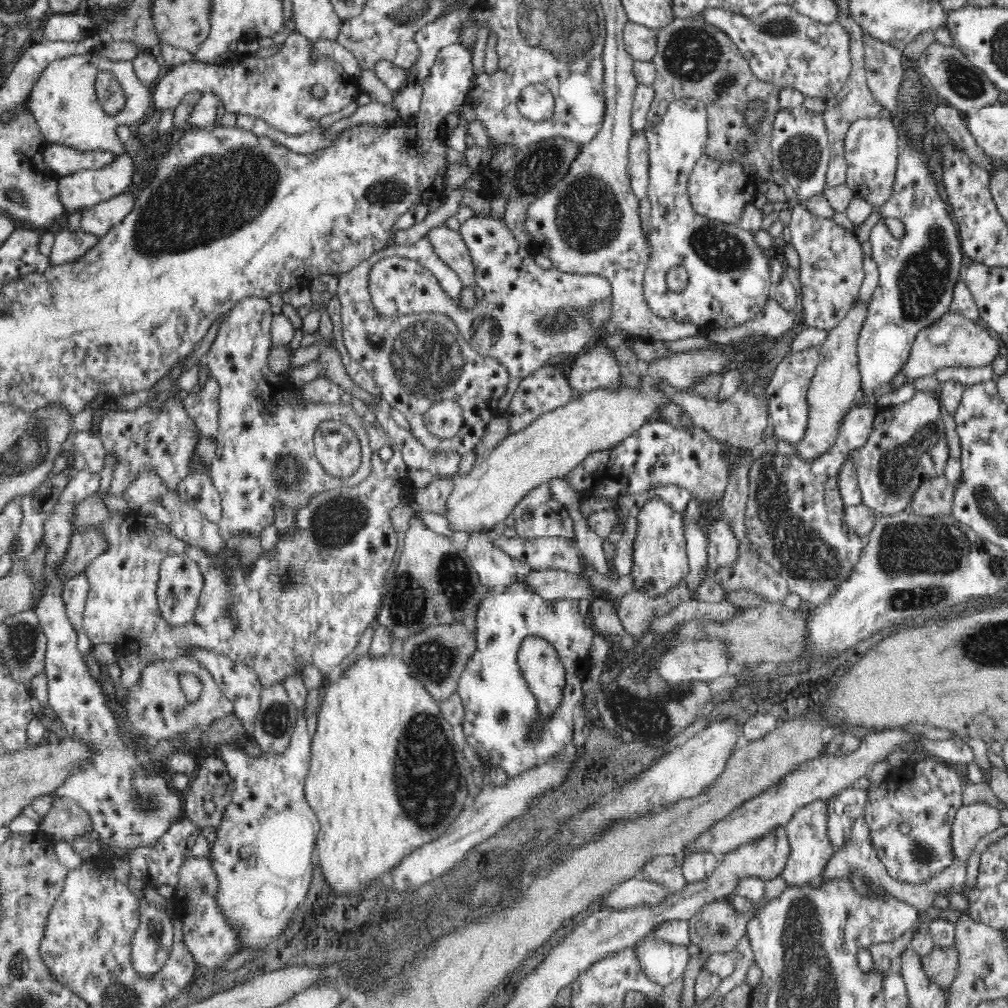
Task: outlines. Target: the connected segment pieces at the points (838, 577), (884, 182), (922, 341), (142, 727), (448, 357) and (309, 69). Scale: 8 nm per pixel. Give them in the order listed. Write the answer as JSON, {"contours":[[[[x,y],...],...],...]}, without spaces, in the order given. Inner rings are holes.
{"contours":[[[[872,402],[852,407],[842,420],[835,446],[822,458],[804,461],[803,458],[795,456],[764,452],[762,456],[753,460],[751,466],[748,466],[749,497],[744,525],[748,529],[752,549],[782,575],[789,593],[798,594],[804,606],[820,606],[828,600],[830,594],[836,593],[838,588],[849,580],[850,572],[854,569],[854,564],[858,562],[864,548],[858,534],[848,528],[843,521],[845,504],[839,493],[838,471],[841,464],[846,459],[850,459],[854,450],[860,450],[868,442],[877,409],[877,404]]],[[[893,117],[861,118],[847,130],[843,146],[847,164],[845,183],[872,206],[880,207],[892,198],[901,141],[900,129]]],[[[948,312],[940,321],[917,335],[909,360],[895,382],[903,382],[906,377],[916,380],[933,376],[946,368],[986,367],[992,365],[999,353],[1003,353],[1002,344],[988,328],[966,319],[962,314]]],[[[184,656],[172,660],[159,659],[145,665],[137,683],[128,692],[124,692],[122,710],[135,732],[148,736],[154,742],[184,737],[184,744],[189,748],[198,744],[201,734],[208,731],[214,721],[232,713],[233,706],[210,671],[196,659]],[[184,672],[196,675],[202,683],[200,697],[191,703],[186,699],[178,681],[178,676]]],[[[428,236],[411,245],[393,244],[354,266],[350,273],[339,275],[336,297],[341,303],[345,348],[350,357],[370,373],[382,400],[405,415],[411,433],[424,448],[436,453],[456,452],[462,456],[474,451],[483,440],[488,422],[500,414],[498,402],[506,392],[510,375],[504,363],[474,351],[448,317],[429,313],[410,313],[402,317],[379,315],[368,290],[368,276],[376,262],[392,256],[420,263],[438,279],[450,298],[460,302],[460,291],[464,287],[460,277],[436,254]],[[444,399],[458,401],[463,416],[460,431],[448,439],[432,435],[423,422],[428,407]]],[[[290,33],[281,49],[268,58],[252,57],[235,53],[230,60],[219,65],[208,65],[202,61],[192,61],[174,67],[153,87],[152,104],[156,113],[176,109],[183,101],[183,97],[189,91],[204,93],[216,93],[219,96],[224,112],[240,115],[252,115],[266,121],[272,128],[289,136],[298,136],[319,125],[320,118],[326,114],[334,114],[346,108],[358,97],[358,85],[355,75],[348,74],[343,65],[329,58],[313,60],[309,54],[310,39],[303,34]],[[314,84],[322,84],[326,90],[324,98],[317,100],[310,90]]]]}

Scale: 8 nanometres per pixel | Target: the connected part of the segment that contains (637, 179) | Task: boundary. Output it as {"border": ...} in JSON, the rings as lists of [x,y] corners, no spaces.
{"border":[[[633,131],[628,147],[628,170],[632,190],[638,200],[647,195],[649,186],[648,141],[645,131]]]}

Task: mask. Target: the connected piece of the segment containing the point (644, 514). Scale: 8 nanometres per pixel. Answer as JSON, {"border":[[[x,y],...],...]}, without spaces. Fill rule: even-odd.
{"border":[[[656,497],[647,500],[638,511],[635,538],[631,544],[631,573],[634,579],[632,590],[658,598],[677,586],[689,571],[685,544],[683,513],[676,512]],[[648,584],[652,585],[652,589],[645,590]]]}

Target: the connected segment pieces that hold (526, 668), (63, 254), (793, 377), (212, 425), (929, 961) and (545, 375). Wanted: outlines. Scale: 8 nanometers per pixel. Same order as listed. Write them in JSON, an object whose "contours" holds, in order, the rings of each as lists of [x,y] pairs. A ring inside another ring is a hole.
{"contours":[[[[529,637],[522,640],[522,645],[518,651],[517,663],[531,693],[536,699],[539,718],[541,720],[548,720],[558,710],[558,706],[562,702],[564,684],[566,684],[566,671],[561,658],[555,652],[553,646],[543,640],[543,638]]],[[[63,229],[54,236],[54,246],[48,254],[49,264],[56,266],[74,261],[94,248],[98,240],[96,235],[88,234],[81,229],[77,231]]],[[[808,348],[808,350],[794,351],[786,355],[776,366],[770,384],[765,388],[765,401],[769,408],[770,424],[774,426],[776,440],[786,440],[793,446],[798,446],[798,443],[802,442],[807,422],[807,390],[810,388],[810,380],[814,378],[818,364],[819,350]]],[[[209,377],[206,384],[185,396],[182,405],[188,411],[202,438],[214,439],[219,434],[219,386],[214,377]]],[[[955,945],[948,948],[934,947],[927,955],[921,955],[921,969],[923,973],[935,984],[947,989],[954,980],[958,953]]],[[[545,365],[536,370],[532,375],[526,376],[518,388],[516,388],[509,403],[510,416],[509,431],[510,434],[524,431],[534,422],[538,416],[542,416],[556,408],[566,406],[571,399],[575,397],[574,390],[570,385],[566,385],[564,375],[562,375],[562,366]]]]}

